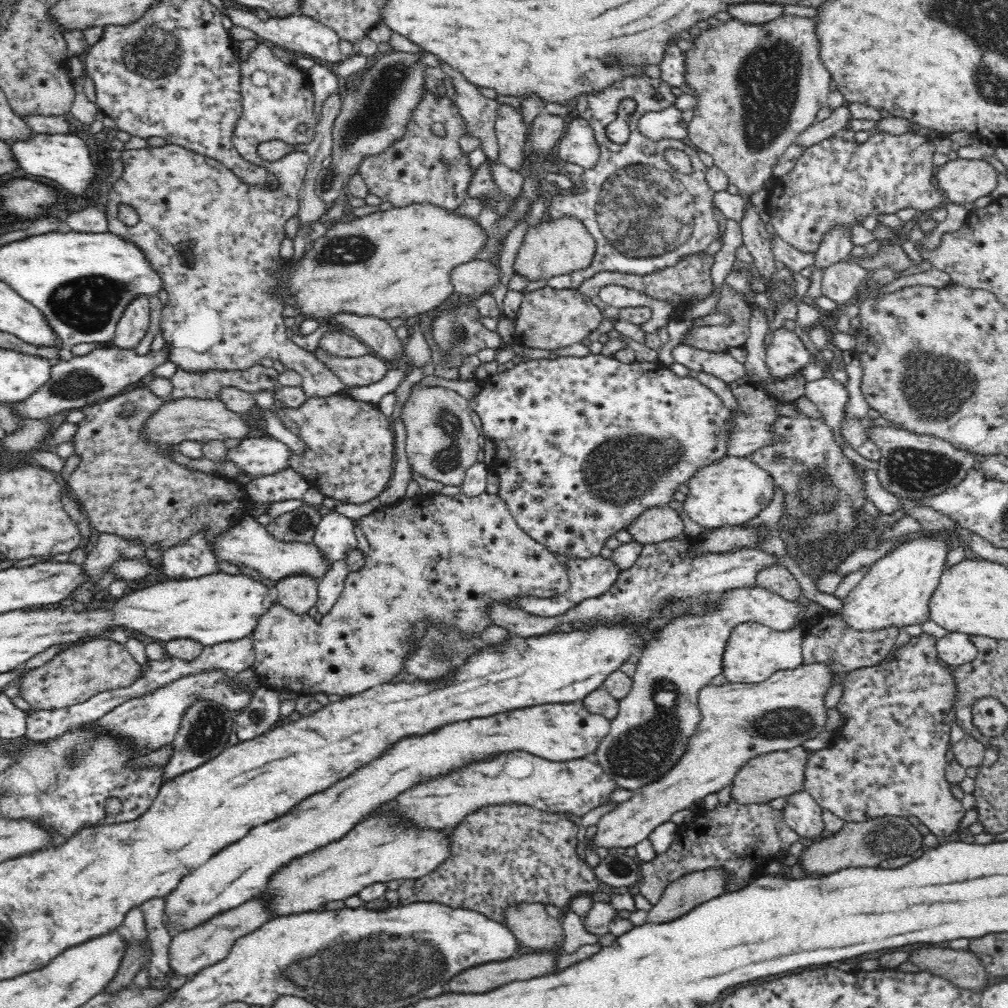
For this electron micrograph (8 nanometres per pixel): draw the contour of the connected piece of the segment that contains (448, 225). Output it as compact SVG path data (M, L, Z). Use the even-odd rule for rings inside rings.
M431 202L414 203L402 208L393 207L383 212L376 211L375 213L363 216L362 218L356 218L353 222L336 222L332 223L328 227L328 232L316 240L314 248L306 252L304 260L300 262L300 266L296 266L294 272L288 274L288 268L284 266L284 272L286 272L286 300L288 304L298 304L303 314L302 318L320 318L326 321L330 314L336 314L336 312L349 312L350 314L357 314L358 316L377 316L381 319L391 318L405 318L410 319L414 315L420 315L423 312L428 312L435 308L440 308L448 302L451 302L458 294L455 292L454 285L452 284L450 273L454 267L461 264L478 259L477 255L487 245L489 234L480 223L477 221L477 217L464 216L455 210L448 210L441 206L436 206Z

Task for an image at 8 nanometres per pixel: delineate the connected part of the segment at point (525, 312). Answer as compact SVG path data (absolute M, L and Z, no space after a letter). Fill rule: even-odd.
M546 285L543 288L523 292L520 308L514 321L513 344L542 350L558 350L582 342L590 332L598 328L603 311L579 289L558 289Z

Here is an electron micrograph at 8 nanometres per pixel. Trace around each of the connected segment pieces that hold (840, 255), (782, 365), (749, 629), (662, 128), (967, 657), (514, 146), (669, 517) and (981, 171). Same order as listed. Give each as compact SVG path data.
M834 229L826 233L818 252L815 254L813 268L823 273L829 266L846 261L853 249L850 242L850 229Z
M780 327L772 332L771 342L765 350L764 364L774 381L785 381L789 377L801 374L802 369L811 361L810 351L794 331Z
M746 622L736 626L726 644L724 676L730 683L759 683L779 670L792 670L804 665L802 641L808 627L808 623L802 622L792 630L777 632L756 622Z
M675 106L642 116L638 131L647 139L656 142L672 139L686 144L689 141L688 125L682 118L682 112Z
M948 633L936 640L935 648L940 661L950 669L968 664L978 655L976 646L968 639L969 634Z
M500 103L495 125L500 157L499 162L506 167L520 172L523 168L522 157L528 125L524 123L520 112L506 104Z
M669 506L645 510L627 530L634 537L634 541L644 545L662 541L677 543L685 538L682 518Z
M957 158L936 169L936 182L952 205L966 204L996 190L999 174L984 159Z

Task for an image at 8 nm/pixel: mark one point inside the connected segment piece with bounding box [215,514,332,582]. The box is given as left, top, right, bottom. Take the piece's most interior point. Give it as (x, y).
(248, 542)

